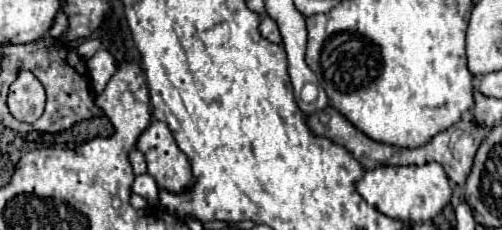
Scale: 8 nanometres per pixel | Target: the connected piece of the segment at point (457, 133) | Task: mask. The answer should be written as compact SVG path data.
M462 118L460 122L452 124L448 130L436 134L428 144L422 146L424 158L426 162L438 162L444 166L448 178L458 184L464 186L470 168L472 168L472 160L474 160L474 152L480 144L480 140L486 136L486 128L478 126L474 120L466 120Z

